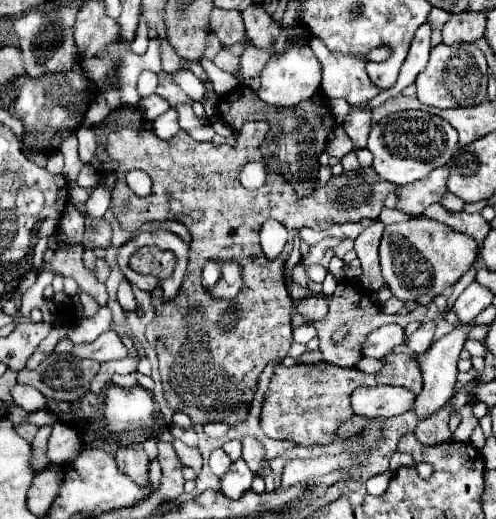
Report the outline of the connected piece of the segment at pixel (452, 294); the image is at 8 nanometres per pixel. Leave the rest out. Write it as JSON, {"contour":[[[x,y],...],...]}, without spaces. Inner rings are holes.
{"contour":[[[476,259],[476,263],[472,265],[472,269],[464,275],[464,277],[461,277],[457,283],[455,283],[452,287],[449,287],[448,289],[445,289],[442,294],[447,297],[447,310],[450,311],[456,301],[456,299],[459,297],[459,295],[474,281],[474,275],[476,275],[476,269],[478,269],[478,261],[480,259]]]}

